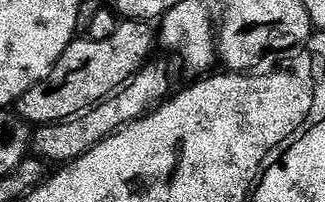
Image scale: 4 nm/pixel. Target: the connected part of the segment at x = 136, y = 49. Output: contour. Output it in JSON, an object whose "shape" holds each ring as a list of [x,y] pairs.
{"shape":[[[144,20],[121,21],[122,25],[111,36],[103,40],[82,40],[76,38],[64,50],[60,62],[32,90],[28,90],[17,102],[16,111],[27,124],[59,124],[81,116],[89,108],[95,108],[102,101],[114,95],[122,85],[132,79],[136,73],[146,67],[156,48],[156,32]]]}

